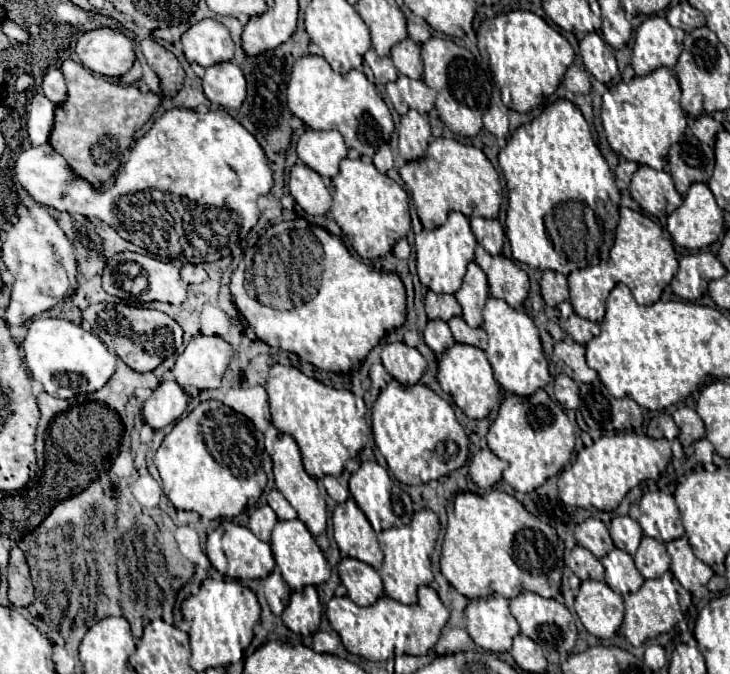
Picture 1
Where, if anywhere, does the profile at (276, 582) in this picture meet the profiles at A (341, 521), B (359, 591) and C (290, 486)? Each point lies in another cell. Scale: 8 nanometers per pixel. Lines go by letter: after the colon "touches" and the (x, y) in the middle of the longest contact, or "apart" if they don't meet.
A: apart
B: apart
C: apart

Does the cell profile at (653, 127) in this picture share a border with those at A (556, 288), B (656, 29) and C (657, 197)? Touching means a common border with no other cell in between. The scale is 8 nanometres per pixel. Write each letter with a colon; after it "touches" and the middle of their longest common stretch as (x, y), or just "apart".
A: apart
B: touches (654, 71)
C: touches (653, 167)

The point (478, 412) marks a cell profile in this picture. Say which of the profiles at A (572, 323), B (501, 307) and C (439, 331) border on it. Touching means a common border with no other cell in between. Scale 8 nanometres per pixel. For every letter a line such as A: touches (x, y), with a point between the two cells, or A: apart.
A: apart
B: touches (492, 372)
C: touches (446, 350)

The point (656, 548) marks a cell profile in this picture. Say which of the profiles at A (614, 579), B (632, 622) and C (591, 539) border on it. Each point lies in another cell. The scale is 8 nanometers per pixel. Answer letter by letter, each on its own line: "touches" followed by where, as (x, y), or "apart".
A: touches (637, 569)
B: touches (657, 577)
C: apart

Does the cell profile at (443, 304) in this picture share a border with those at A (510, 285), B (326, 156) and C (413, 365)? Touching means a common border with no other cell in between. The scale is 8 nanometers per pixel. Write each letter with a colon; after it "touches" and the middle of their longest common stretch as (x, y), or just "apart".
A: apart
B: apart
C: apart

